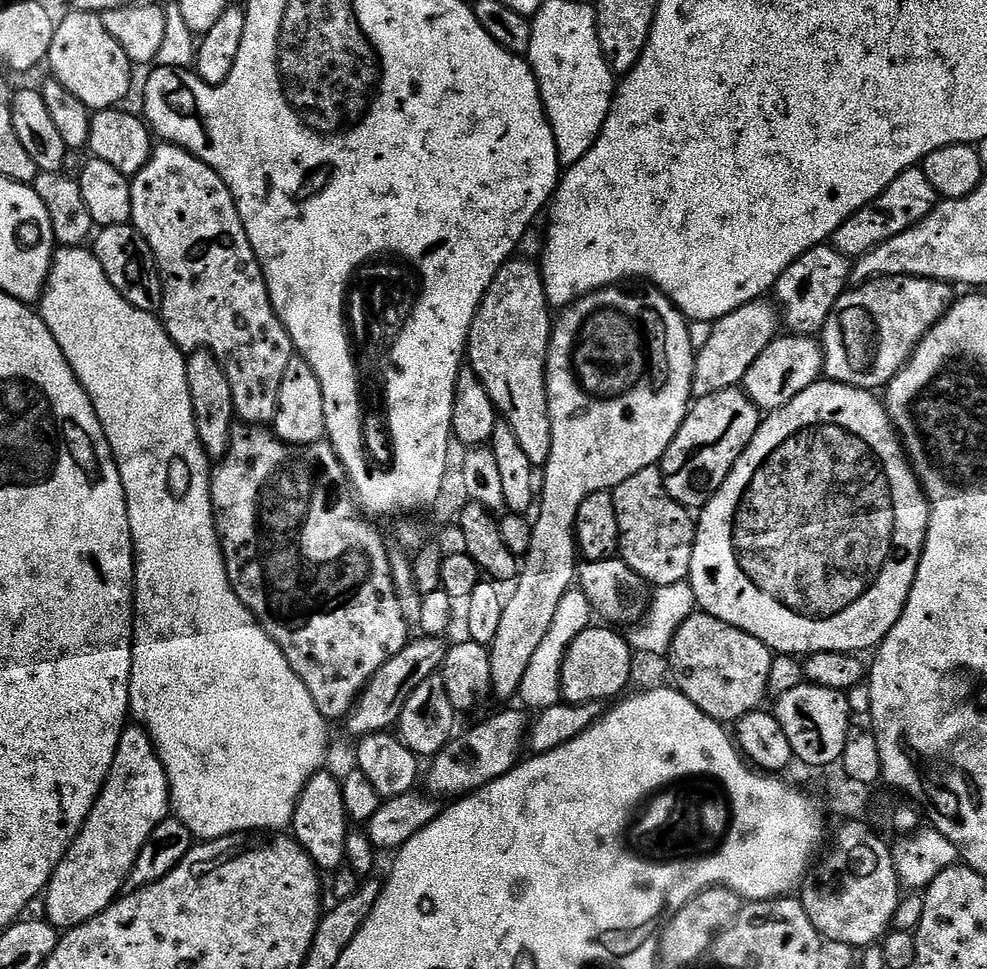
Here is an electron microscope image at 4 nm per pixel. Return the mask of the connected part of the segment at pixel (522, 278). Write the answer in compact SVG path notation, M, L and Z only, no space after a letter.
M516 259L505 261L484 293L468 331L466 350L495 409L511 423L525 454L536 462L545 455L552 435L546 363L554 318L548 310L550 301L541 267Z

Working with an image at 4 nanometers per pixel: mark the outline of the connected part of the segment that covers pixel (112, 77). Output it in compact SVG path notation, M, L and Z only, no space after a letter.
M70 12L64 21L56 24L56 32L50 42L46 64L52 67L51 75L90 110L123 105L123 100L132 88L132 59L126 50L122 50L122 46L118 46L118 42L114 42L110 30L102 26L97 13Z

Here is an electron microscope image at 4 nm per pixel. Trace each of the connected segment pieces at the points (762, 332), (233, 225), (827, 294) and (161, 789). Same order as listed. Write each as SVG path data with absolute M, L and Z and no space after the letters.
M757 298L741 303L728 315L719 317L704 345L699 345L696 357L695 383L704 387L704 390L719 390L734 388L743 381L751 364L762 354L772 340L778 336L776 330L775 303L767 304L764 298Z
M160 142L153 147L152 157L146 162L144 169L131 177L130 183L132 185L132 219L130 223L132 227L140 231L142 238L148 240L150 250L156 259L156 265L160 271L160 281L164 287L162 323L164 327L167 328L168 335L171 336L176 344L181 346L198 342L200 344L196 345L204 345L212 355L215 356L221 368L224 370L224 377L230 382L232 404L237 413L245 412L248 416L261 416L261 418L267 420L267 422L271 421L276 415L276 403L278 402L278 390L282 382L282 374L286 374L286 366L290 366L294 349L286 326L280 321L278 314L274 310L274 306L270 302L270 294L264 281L264 269L261 268L260 264L256 261L252 244L248 241L248 235L242 226L242 218L238 214L236 203L230 194L230 190L226 186L226 182L222 182L222 178L210 165L199 160L199 158L192 155L191 152L180 147L179 144Z
M821 242L809 247L796 260L791 261L775 279L774 289L781 307L787 306L787 324L791 331L801 335L821 333L827 320L833 315L832 307L840 300L844 287L848 284L848 275L854 272L854 264L844 252L831 243Z
M140 726L125 727L118 750L114 754L112 774L104 784L100 796L96 799L86 822L80 827L80 832L68 847L68 852L60 859L60 865L48 879L48 886L43 893L44 912L49 924L57 930L77 928L90 918L97 916L109 908L113 900L121 895L120 887L124 879L136 867L136 859L152 837L153 830L170 812L170 793L168 790L168 775L164 763L156 754L156 746L152 737Z

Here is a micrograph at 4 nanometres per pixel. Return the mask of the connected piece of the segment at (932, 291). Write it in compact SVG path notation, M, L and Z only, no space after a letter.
M912 275L873 277L863 284L866 285L852 296L860 309L852 308L848 314L852 318L860 317L856 328L858 333L876 332L878 346L872 362L877 378L888 382L907 364L909 351L920 343L948 311L954 298L953 287L943 281Z

